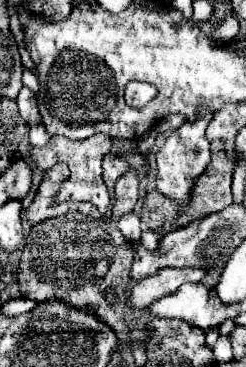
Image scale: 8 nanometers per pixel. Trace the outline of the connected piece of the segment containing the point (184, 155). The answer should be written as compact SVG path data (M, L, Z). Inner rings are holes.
M198 109L196 119L186 121L180 129L170 133L166 143L156 153L156 163L158 163L156 189L160 193L164 193L166 197L172 197L180 205L186 205L186 201L190 201L190 189L192 189L196 177L210 163L210 141L204 137L204 131L206 131L208 123L210 123L210 111L208 109Z

